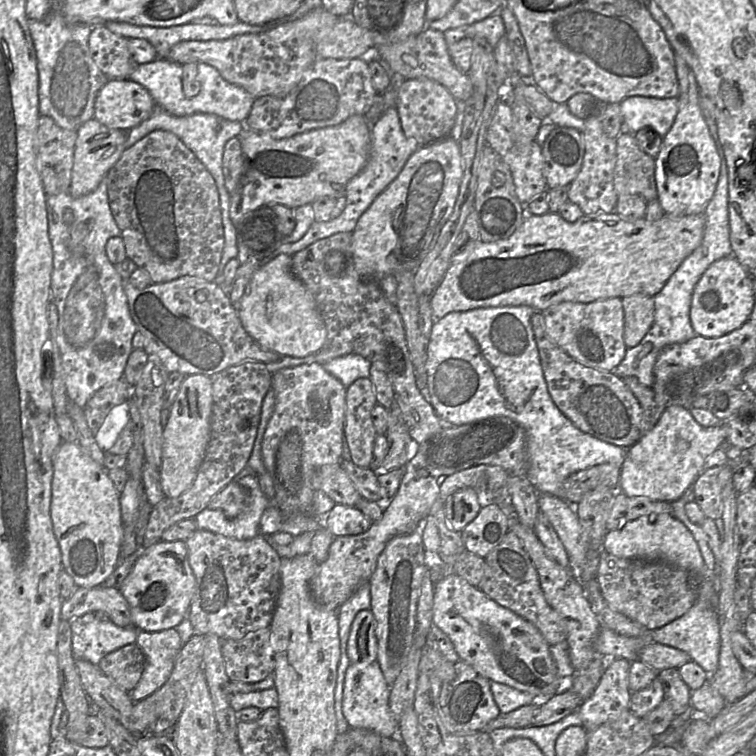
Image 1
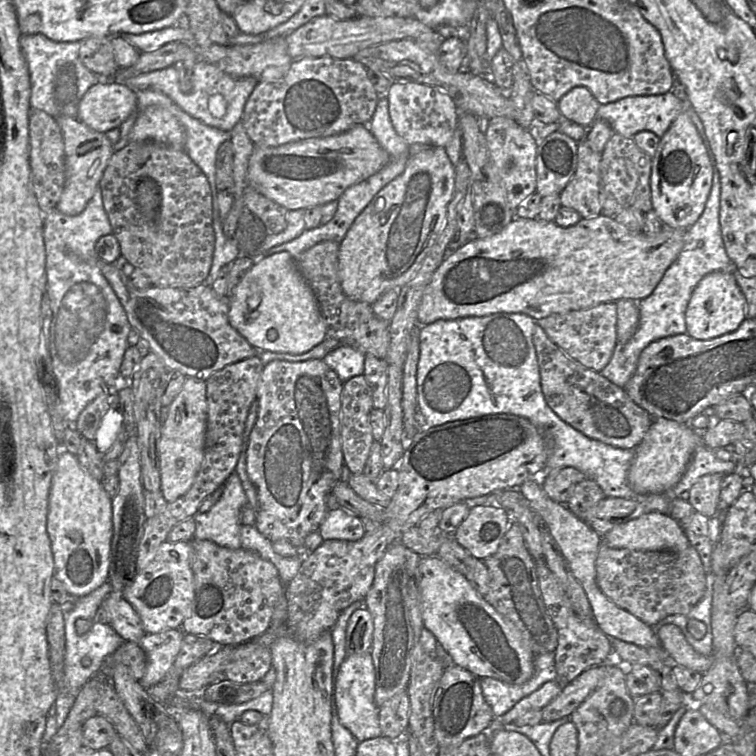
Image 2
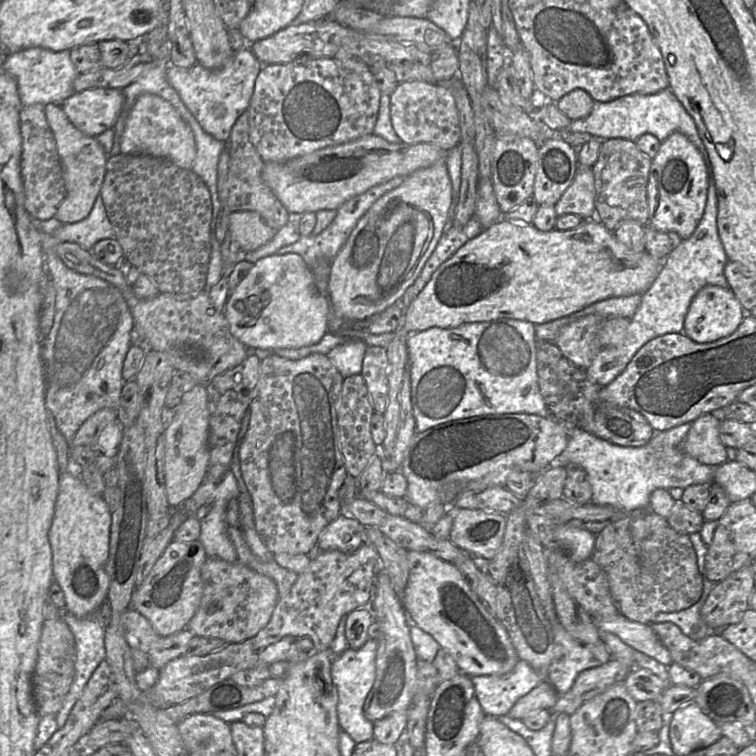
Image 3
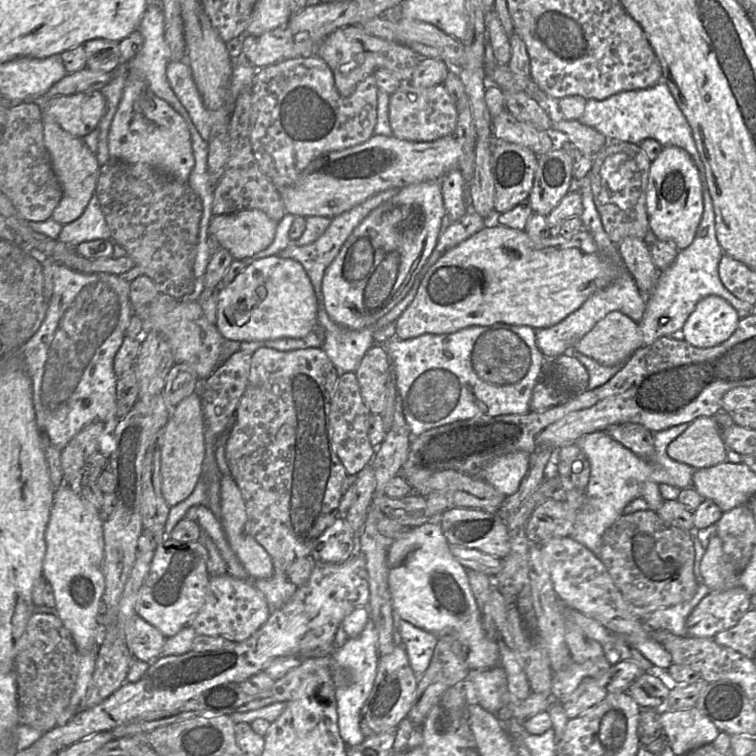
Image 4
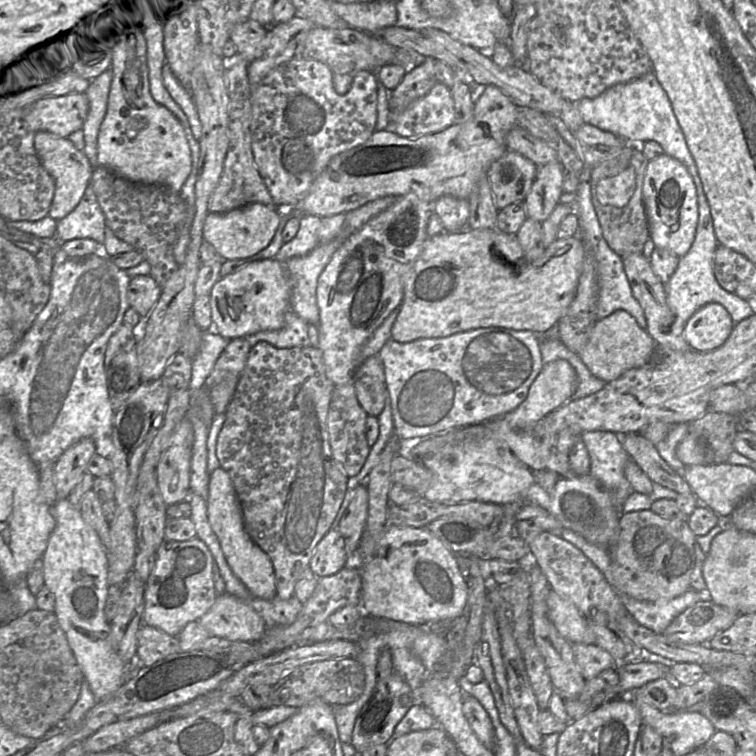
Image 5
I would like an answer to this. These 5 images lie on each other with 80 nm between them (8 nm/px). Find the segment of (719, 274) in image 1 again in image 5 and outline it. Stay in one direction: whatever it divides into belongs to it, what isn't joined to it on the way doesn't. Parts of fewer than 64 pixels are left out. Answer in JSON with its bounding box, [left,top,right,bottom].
[683,303,734,352]

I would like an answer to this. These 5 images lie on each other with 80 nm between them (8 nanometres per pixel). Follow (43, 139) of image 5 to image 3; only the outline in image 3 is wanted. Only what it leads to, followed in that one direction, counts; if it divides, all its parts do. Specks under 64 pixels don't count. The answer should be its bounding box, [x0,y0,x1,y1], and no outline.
[44,104,108,224]

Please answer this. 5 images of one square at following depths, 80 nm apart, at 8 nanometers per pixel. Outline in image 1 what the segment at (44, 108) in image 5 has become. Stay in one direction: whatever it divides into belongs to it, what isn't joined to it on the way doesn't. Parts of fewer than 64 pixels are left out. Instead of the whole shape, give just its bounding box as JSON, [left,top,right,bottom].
[93,79,156,131]

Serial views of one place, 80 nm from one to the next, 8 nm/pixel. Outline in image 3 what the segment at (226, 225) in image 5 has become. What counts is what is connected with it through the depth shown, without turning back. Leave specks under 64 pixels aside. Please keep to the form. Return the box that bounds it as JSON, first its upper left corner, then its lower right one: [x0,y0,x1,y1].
[228,211,275,253]

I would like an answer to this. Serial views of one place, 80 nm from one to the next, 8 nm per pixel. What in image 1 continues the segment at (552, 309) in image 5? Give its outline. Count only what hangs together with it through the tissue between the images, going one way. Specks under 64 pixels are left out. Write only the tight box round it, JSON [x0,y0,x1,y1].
[430,212,704,320]

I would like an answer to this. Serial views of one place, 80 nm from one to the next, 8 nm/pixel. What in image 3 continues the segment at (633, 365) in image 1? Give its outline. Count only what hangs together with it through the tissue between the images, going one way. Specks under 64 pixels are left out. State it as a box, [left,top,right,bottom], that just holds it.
[585,176,729,387]

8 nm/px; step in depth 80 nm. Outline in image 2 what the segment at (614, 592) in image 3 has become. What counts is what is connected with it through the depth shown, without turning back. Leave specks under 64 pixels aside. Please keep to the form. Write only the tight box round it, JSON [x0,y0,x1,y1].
[596,543,706,626]

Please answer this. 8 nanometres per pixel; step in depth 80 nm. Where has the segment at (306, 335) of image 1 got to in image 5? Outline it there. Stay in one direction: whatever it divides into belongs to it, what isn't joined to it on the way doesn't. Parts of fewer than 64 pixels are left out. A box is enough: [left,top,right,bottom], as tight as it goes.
[210,259,292,340]

